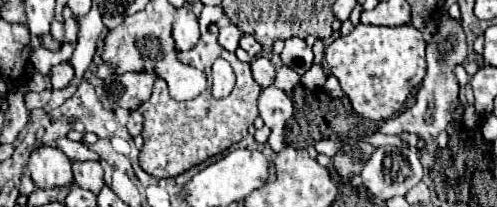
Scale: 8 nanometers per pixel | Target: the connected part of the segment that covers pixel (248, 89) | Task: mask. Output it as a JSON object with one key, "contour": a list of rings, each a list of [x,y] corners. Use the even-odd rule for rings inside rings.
{"contour":[[[209,25],[209,31],[201,35],[199,43],[193,49],[179,53],[179,59],[183,63],[193,65],[193,67],[203,67],[203,71],[207,75],[211,75],[211,65],[217,57],[227,59],[237,77],[235,89],[229,93],[229,97],[215,99],[211,95],[211,85],[209,85],[199,97],[181,103],[181,101],[171,99],[167,93],[165,81],[157,79],[151,99],[139,107],[139,111],[145,117],[143,133],[141,133],[143,149],[139,153],[139,165],[149,175],[165,179],[165,177],[177,177],[177,175],[189,171],[191,167],[207,161],[213,155],[223,153],[225,149],[229,149],[231,145],[241,141],[247,135],[247,127],[253,125],[253,121],[257,119],[257,115],[259,115],[257,99],[259,99],[261,87],[255,83],[255,79],[251,75],[251,65],[241,63],[235,57],[235,53],[225,51],[217,43],[217,25]]]}

